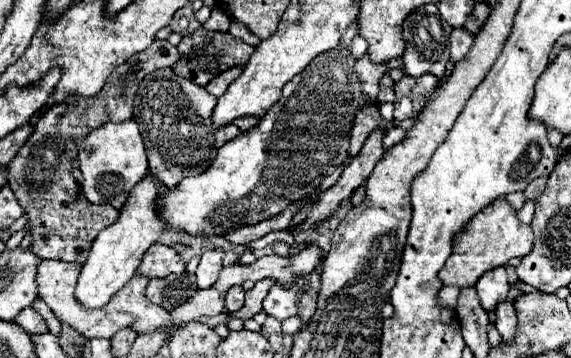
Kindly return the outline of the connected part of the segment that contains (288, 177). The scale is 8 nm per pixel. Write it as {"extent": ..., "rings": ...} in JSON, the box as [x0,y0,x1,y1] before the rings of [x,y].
{"extent":[160,46,364,236],"rings":[[[336,46],[320,56],[316,56],[316,60],[312,60],[312,64],[308,64],[308,68],[304,72],[300,72],[300,76],[294,76],[286,86],[284,86],[284,96],[282,100],[278,100],[268,112],[266,116],[256,124],[256,128],[236,136],[234,140],[226,142],[220,150],[218,150],[218,156],[212,164],[210,170],[198,174],[198,176],[192,176],[192,178],[184,178],[182,184],[176,186],[176,190],[168,190],[162,198],[160,198],[160,216],[166,220],[166,226],[174,228],[176,232],[180,232],[182,236],[222,236],[224,232],[228,232],[228,228],[238,228],[238,226],[244,226],[244,224],[258,224],[260,220],[266,220],[266,218],[272,218],[276,214],[280,214],[288,204],[292,204],[292,200],[300,200],[300,196],[308,196],[308,192],[314,192],[322,178],[332,174],[336,166],[340,166],[346,158],[348,158],[348,140],[350,140],[350,130],[352,130],[352,124],[354,124],[354,116],[358,112],[358,102],[360,102],[360,96],[364,98],[362,90],[360,90],[360,82],[358,82],[358,76],[354,72],[354,64],[356,64],[356,58],[352,56],[350,48],[348,46]]]}

